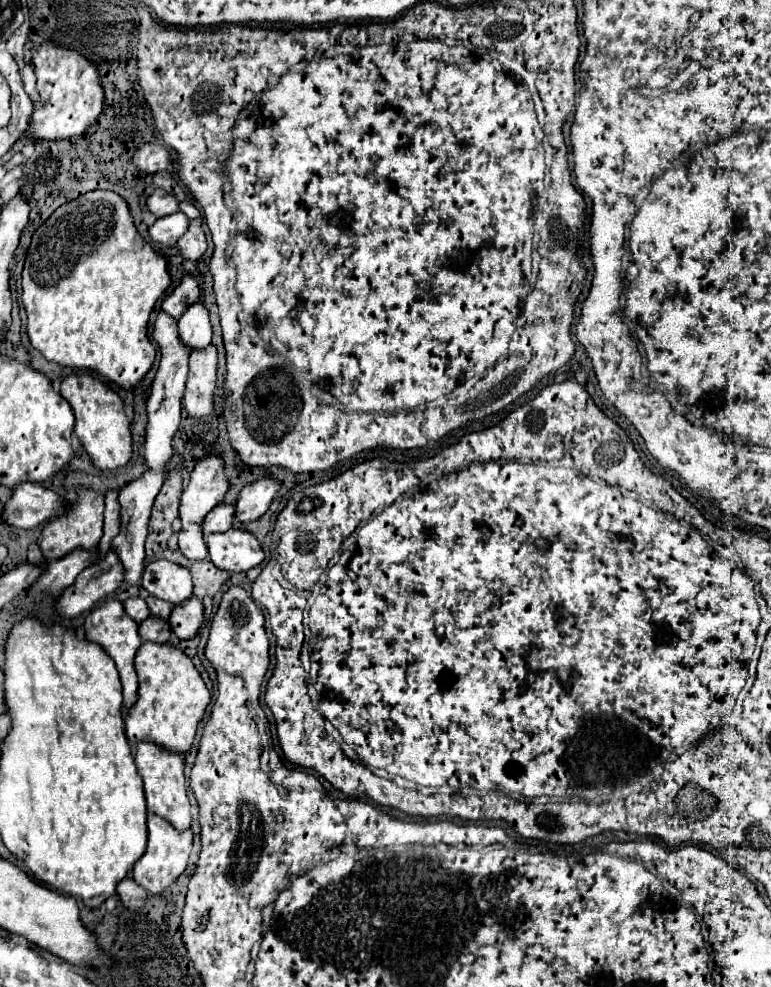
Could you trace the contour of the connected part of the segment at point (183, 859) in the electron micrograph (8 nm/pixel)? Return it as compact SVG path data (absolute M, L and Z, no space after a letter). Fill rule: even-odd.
M148 815L148 847L144 857L132 867L132 877L138 885L142 885L148 891L148 895L160 895L170 885L174 885L176 879L186 871L190 853L192 853L190 829L186 829L184 833L176 833L176 829L170 829L170 825L162 817Z

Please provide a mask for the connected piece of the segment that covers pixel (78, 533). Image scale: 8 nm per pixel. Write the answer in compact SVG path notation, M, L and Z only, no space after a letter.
M78 491L78 499L76 503L72 503L72 507L68 509L66 515L52 519L40 535L40 551L48 561L56 561L66 557L68 553L72 553L74 549L84 549L84 551L92 551L98 547L100 537L102 537L102 525L104 525L104 497L94 493L94 491Z

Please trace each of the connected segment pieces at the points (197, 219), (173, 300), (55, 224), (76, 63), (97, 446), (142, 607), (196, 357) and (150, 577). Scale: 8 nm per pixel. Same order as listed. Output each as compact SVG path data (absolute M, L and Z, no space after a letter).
M180 203L180 211L188 215L190 227L188 227L186 235L180 237L178 249L180 249L182 257L196 261L206 251L206 235L202 231L202 217L200 217L200 211L192 203Z
M186 271L182 281L178 283L178 287L166 295L166 299L162 301L162 309L166 313L170 313L174 319L180 319L180 315L184 313L184 309L188 309L188 305L192 305L194 301L200 299L200 289L196 279Z
M90 191L74 201L68 201L66 205L58 207L50 219L40 225L34 235L32 235L32 245L28 249L26 255L26 263L24 263L24 271L22 271L22 303L26 309L26 317L28 317L28 337L30 337L30 345L34 349L38 349L48 361L58 363L62 367L70 367L70 369L84 369L84 371L92 371L96 375L102 375L104 379L116 383L122 389L134 389L144 377L146 373L152 369L154 357L156 357L156 349L154 345L148 341L148 319L150 313L158 301L158 297L164 295L164 291L170 285L170 275L168 275L168 267L166 267L166 259L154 251L150 245L144 243L144 239L138 235L134 223L132 223L132 215L128 211L128 205L124 199L120 199L116 193L112 191Z
M42 43L40 47L36 47L32 63L38 77L36 89L40 105L34 105L34 113L28 119L28 127L22 133L22 139L60 141L82 135L86 127L90 127L102 111L104 91L96 67L78 51L62 49L54 43Z
M68 375L60 385L60 393L66 397L74 411L76 417L74 433L84 445L86 453L90 455L94 467L98 469L126 467L128 461L132 459L132 435L122 399L106 383L90 375Z
M130 597L124 601L124 609L128 613L130 619L134 619L136 623L142 623L150 613L148 613L148 607L146 607L146 601L142 597Z
M216 347L194 349L190 355L190 371L182 397L184 409L192 417L206 419L212 411L212 395L216 389Z
M160 559L146 565L142 575L142 587L170 605L180 605L192 597L192 575L188 569Z

